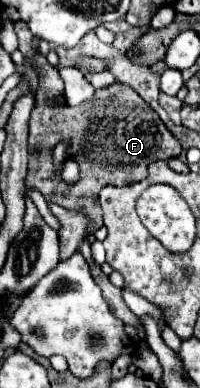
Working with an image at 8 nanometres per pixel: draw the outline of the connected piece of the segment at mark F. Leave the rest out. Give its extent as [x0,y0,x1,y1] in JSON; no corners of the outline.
[16,23,182,259]

